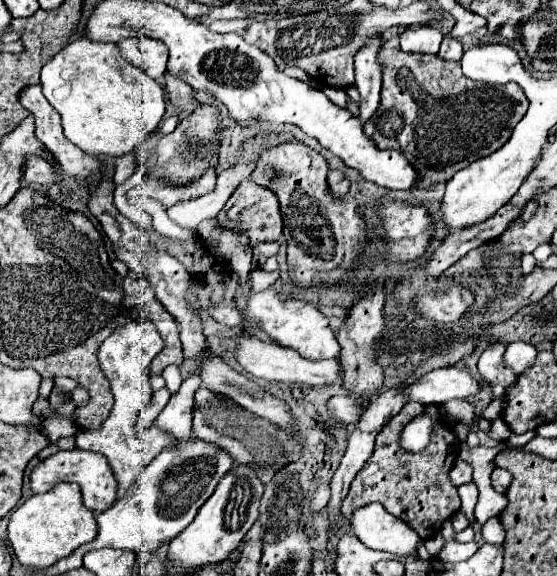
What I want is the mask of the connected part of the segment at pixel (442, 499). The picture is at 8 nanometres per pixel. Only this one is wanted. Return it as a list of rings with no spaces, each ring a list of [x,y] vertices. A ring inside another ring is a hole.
[[[409,401],[403,407],[403,411],[399,415],[395,415],[387,423],[387,427],[383,427],[383,431],[377,435],[373,457],[355,475],[351,489],[349,489],[347,497],[343,499],[341,513],[345,517],[351,515],[351,511],[355,507],[363,507],[367,503],[379,501],[391,515],[397,515],[413,531],[417,531],[417,535],[433,537],[441,531],[443,521],[459,509],[459,505],[461,505],[459,495],[457,495],[455,487],[451,487],[451,481],[447,479],[449,469],[453,467],[457,453],[459,453],[459,449],[457,449],[459,439],[455,437],[455,433],[445,423],[437,423],[431,433],[431,443],[423,451],[409,453],[409,451],[401,449],[401,445],[399,445],[403,427],[409,421],[423,415],[423,411],[425,411],[423,403]]]

